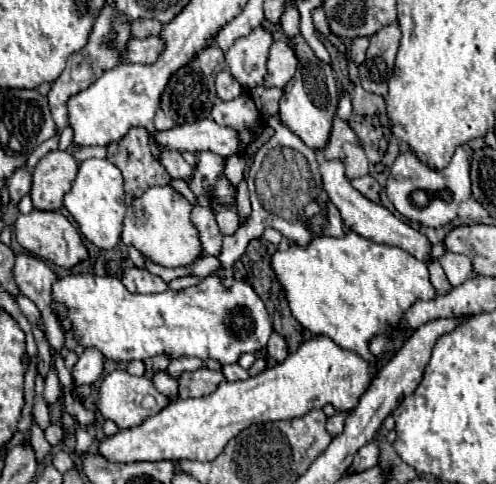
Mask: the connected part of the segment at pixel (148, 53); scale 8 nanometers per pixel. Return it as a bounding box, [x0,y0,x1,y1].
[124,37,164,65]

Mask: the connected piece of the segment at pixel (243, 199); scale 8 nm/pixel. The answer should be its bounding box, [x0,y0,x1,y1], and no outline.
[236,181,250,221]

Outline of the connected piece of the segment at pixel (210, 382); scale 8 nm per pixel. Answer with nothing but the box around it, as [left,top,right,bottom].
[178,367,226,399]

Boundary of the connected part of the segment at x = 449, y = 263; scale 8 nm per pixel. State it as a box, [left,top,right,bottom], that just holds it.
[438,253,474,287]

